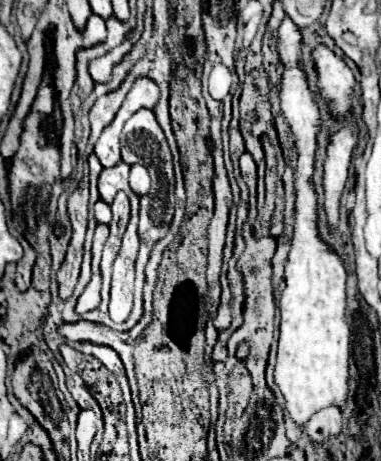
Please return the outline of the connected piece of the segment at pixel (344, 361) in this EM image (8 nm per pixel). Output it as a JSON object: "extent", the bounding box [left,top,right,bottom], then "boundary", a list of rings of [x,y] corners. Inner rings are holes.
{"extent":[275,16,351,424],"boundary":[[[285,16],[277,34],[277,52],[283,64],[279,106],[291,128],[295,140],[297,166],[295,166],[295,224],[291,252],[285,262],[285,290],[279,300],[281,336],[275,364],[275,382],[285,396],[285,408],[297,424],[307,424],[311,414],[329,406],[345,404],[347,394],[347,370],[351,356],[351,330],[345,318],[347,306],[347,270],[343,254],[325,244],[319,236],[319,206],[317,190],[313,184],[315,160],[319,148],[319,132],[323,128],[319,106],[315,104],[309,80],[301,68],[301,28]]]}

